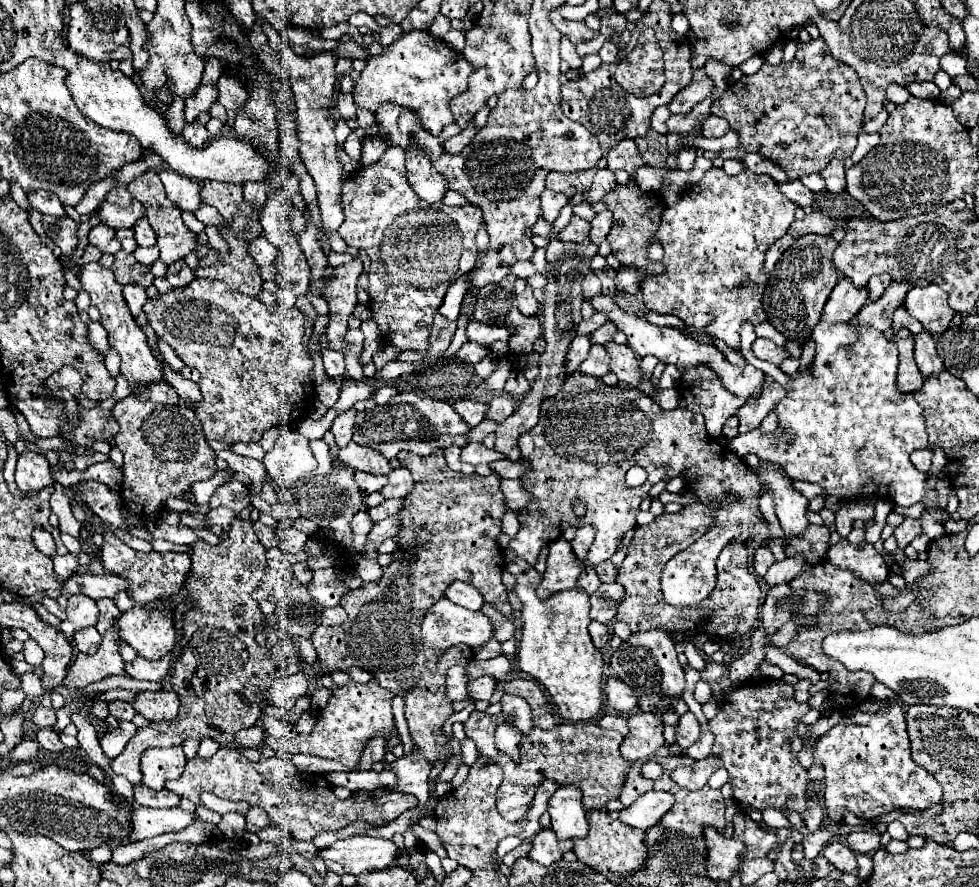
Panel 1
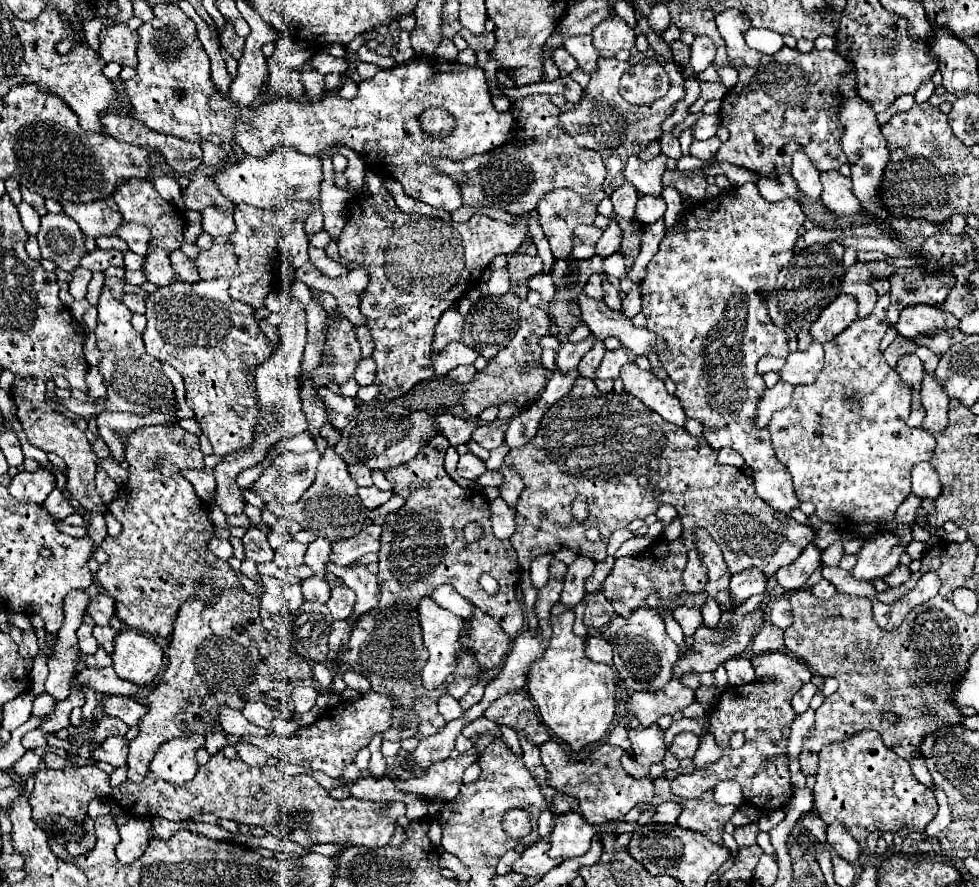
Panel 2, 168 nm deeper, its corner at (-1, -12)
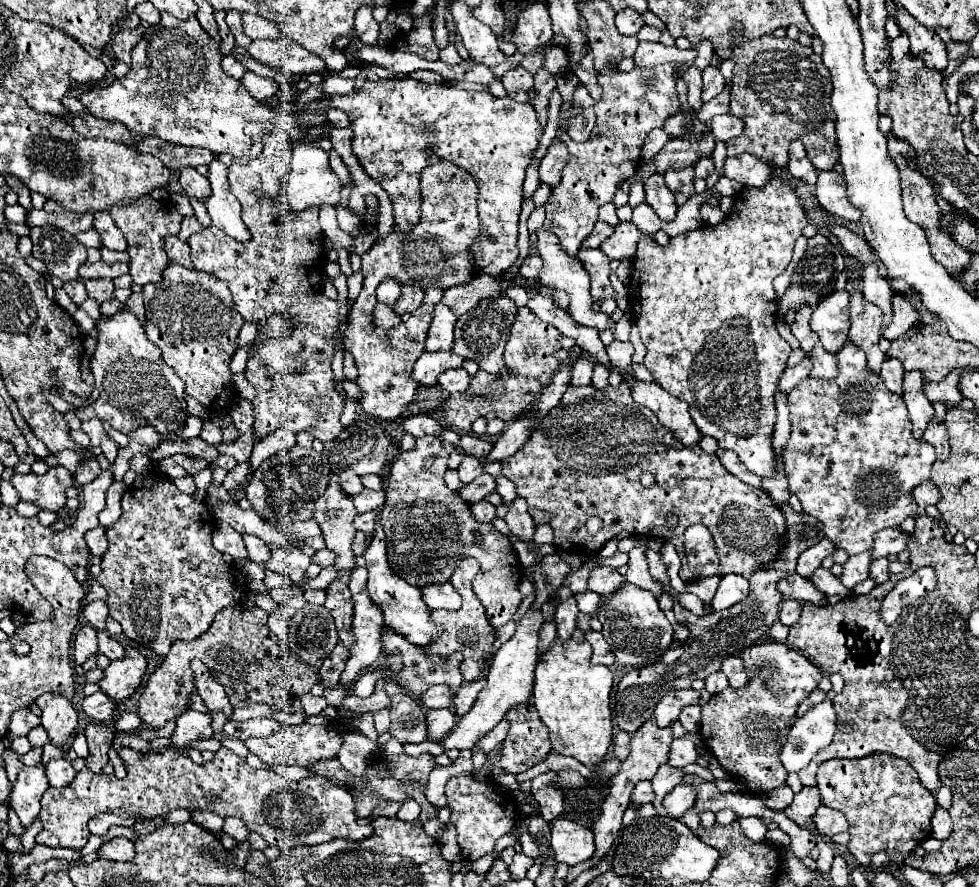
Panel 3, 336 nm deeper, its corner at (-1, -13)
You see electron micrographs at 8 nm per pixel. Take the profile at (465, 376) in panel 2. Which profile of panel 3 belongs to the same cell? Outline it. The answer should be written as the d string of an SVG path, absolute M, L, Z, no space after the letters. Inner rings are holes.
M448 369L438 377L438 383L450 393L464 393L470 385L470 375L466 369Z

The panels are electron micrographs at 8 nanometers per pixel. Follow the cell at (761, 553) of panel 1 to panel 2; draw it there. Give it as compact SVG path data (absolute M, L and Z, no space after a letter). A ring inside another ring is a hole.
M756 568L732 574L730 578L730 600L734 608L742 606L754 594L764 594L764 590L766 590L766 578Z

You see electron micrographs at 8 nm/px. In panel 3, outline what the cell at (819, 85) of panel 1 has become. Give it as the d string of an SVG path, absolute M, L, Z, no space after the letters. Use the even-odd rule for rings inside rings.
M740 29L734 31L734 43L736 45L732 47L732 61L736 63L736 67L730 87L730 115L744 121L744 131L740 137L726 143L728 157L750 153L782 169L788 165L788 145L798 139L806 145L806 153L812 165L820 171L830 171L838 163L838 149L834 133L834 113L830 109L832 81L828 77L828 69L822 63L822 57L816 55L812 47L804 47L788 37L776 39L772 35L764 35L760 39L746 39L742 37Z

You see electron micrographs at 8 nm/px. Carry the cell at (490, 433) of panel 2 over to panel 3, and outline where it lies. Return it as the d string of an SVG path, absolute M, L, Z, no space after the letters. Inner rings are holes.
M464 433L462 439L460 439L460 447L462 447L464 453L472 453L474 457L484 459L494 445L490 441L484 441L484 439L472 435L472 433Z

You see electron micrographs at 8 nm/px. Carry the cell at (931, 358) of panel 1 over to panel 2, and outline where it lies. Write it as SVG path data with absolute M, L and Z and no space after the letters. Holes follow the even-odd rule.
M924 374L920 396L922 396L924 410L926 410L922 428L930 434L942 432L948 426L948 400L950 398L944 394L944 390L934 374Z

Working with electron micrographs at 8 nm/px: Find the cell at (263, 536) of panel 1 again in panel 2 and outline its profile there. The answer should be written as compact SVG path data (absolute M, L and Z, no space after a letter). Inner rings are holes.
M250 526L242 542L244 542L244 554L248 560L260 564L260 562L270 562L274 558L274 552L266 540L266 534L260 532L258 528Z

